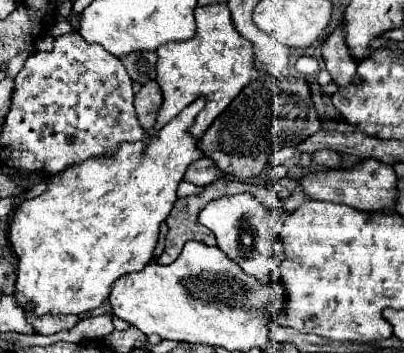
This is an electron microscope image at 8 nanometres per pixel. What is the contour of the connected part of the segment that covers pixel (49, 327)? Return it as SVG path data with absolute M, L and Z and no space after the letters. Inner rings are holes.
M32 309L26 311L26 319L28 323L34 327L36 333L42 333L42 335L52 335L52 333L58 333L62 329L72 329L76 323L78 323L78 315L64 315L64 317L56 317L56 315L44 315L44 317L36 317L32 313Z

